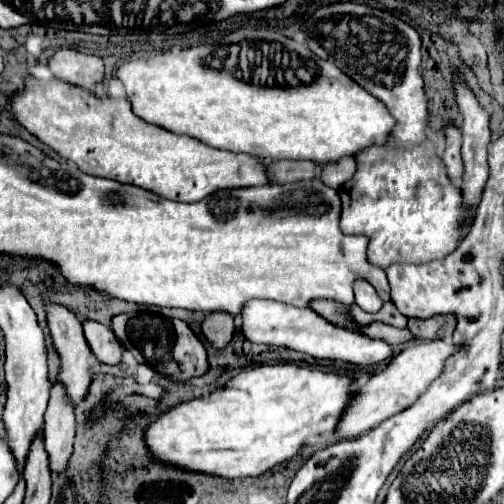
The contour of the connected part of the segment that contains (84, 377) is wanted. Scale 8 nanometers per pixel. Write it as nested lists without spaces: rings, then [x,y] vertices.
[[[48,303],[46,311],[48,311],[48,325],[50,325],[52,339],[54,339],[54,347],[60,355],[60,369],[56,375],[56,383],[64,385],[66,395],[72,401],[72,405],[80,405],[86,399],[90,383],[92,383],[92,365],[90,365],[92,351],[90,351],[86,337],[82,333],[82,323],[76,319],[76,315],[72,311],[68,311],[60,305]]]

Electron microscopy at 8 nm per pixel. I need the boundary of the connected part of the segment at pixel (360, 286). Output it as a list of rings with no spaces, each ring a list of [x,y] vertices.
[[[356,281],[354,293],[356,293],[356,303],[358,303],[364,311],[376,313],[383,305],[382,300],[378,297],[376,289],[374,289],[368,281]]]

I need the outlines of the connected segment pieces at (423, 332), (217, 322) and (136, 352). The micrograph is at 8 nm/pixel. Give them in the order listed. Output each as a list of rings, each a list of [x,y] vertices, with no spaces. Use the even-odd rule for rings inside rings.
[[[434,315],[430,319],[410,319],[408,329],[418,339],[446,339],[456,327],[454,315]]]
[[[210,313],[202,321],[202,335],[218,349],[222,349],[234,333],[234,317],[228,313]]]
[[[136,311],[126,315],[122,313],[112,319],[112,329],[138,363],[156,369],[156,373],[166,375],[176,383],[186,383],[194,377],[202,377],[208,371],[208,355],[204,343],[180,319],[170,319],[150,311]]]

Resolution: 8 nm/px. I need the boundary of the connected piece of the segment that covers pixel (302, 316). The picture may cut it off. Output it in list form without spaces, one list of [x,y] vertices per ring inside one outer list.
[[[250,299],[248,303],[244,303],[242,335],[252,343],[282,345],[294,351],[308,353],[316,359],[344,361],[344,363],[362,365],[362,367],[382,365],[394,355],[392,347],[380,339],[370,339],[370,337],[346,331],[342,327],[336,327],[330,321],[322,319],[320,315],[314,315],[314,311],[310,309],[298,309],[280,301],[266,301],[266,299]]]

